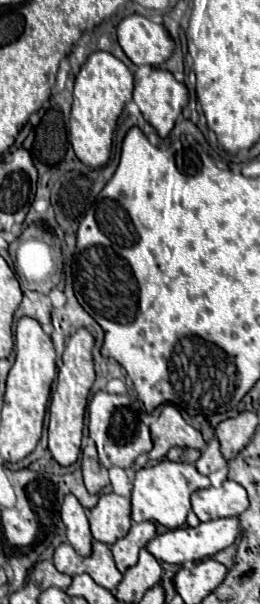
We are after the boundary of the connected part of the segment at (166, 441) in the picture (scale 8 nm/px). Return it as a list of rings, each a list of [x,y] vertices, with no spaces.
[[[166,404],[162,408],[158,420],[150,424],[150,432],[154,448],[148,452],[148,456],[152,460],[162,460],[172,446],[188,446],[196,450],[204,446],[202,434],[190,424],[186,424],[186,420],[172,404]]]

